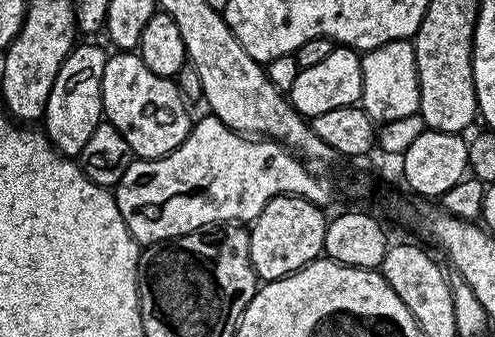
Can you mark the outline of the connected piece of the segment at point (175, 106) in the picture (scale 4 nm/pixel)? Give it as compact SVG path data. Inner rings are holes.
M113 52L106 57L103 68L101 108L104 121L119 128L119 136L127 140L131 152L138 159L167 156L183 140L187 140L193 129L194 119L189 118L190 107L181 95L176 81L155 76L147 64L143 64L140 53Z

